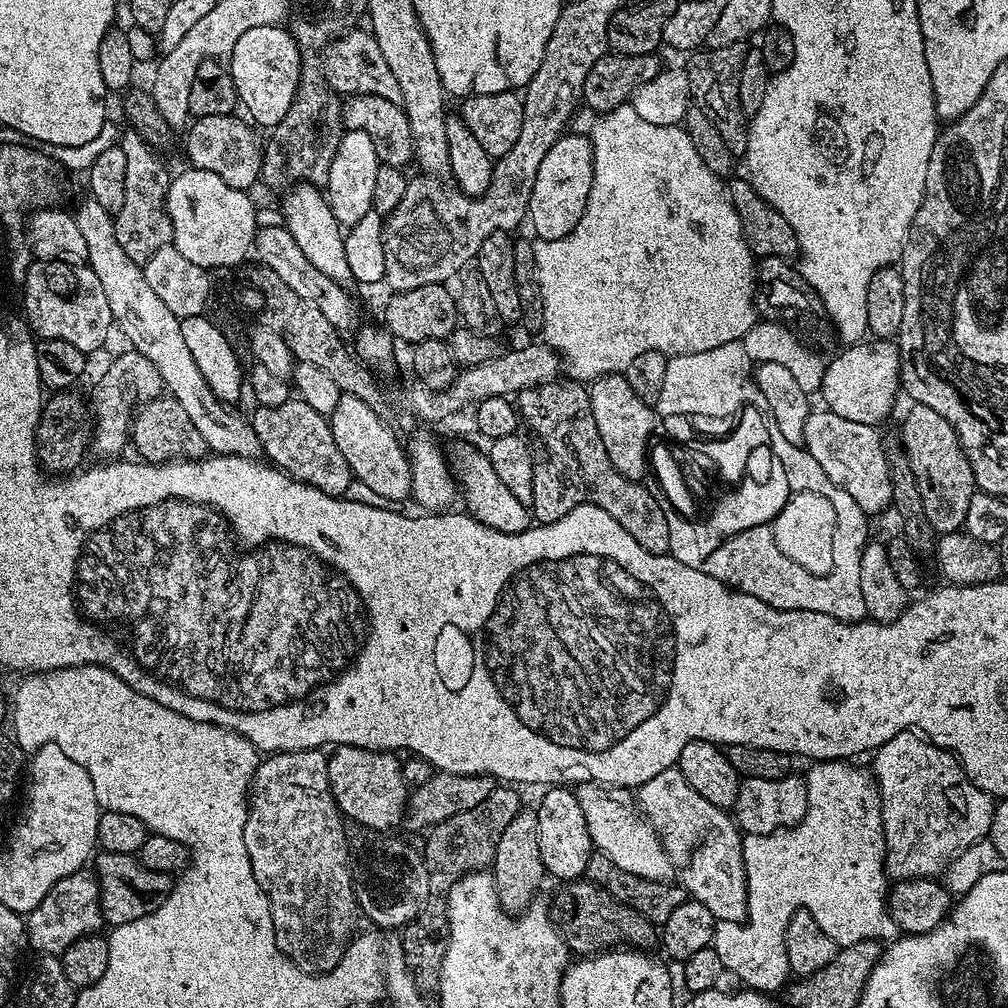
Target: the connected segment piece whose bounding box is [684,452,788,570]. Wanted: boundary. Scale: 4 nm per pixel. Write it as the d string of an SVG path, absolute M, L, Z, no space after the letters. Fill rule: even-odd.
M774 452L772 458L770 458L770 470L766 472L764 480L758 480L754 474L752 474L752 478L748 478L748 482L746 482L746 478L742 482L740 482L740 478L736 478L730 498L708 498L708 502L704 506L718 506L718 508L716 508L714 516L710 518L710 522L698 526L698 530L690 533L694 538L698 538L698 546L696 546L694 552L686 554L686 563L684 564L694 570L702 570L702 554L710 552L720 542L718 540L720 536L742 530L742 528L752 526L756 522L762 522L770 514L774 514L780 508L780 504L784 502L784 496L786 496L786 474L788 472L786 472L782 458L778 456L778 452ZM702 548L708 548L708 550L702 552Z

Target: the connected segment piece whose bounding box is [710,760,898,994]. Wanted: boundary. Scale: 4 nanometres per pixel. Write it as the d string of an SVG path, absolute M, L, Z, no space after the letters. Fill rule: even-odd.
M822 760L811 765L808 773L803 773L802 779L806 786L806 814L800 819L799 824L778 832L771 832L765 836L745 835L740 841L742 846L742 858L746 870L746 886L748 887L748 918L746 922L719 921L712 935L711 948L722 958L722 966L726 971L733 971L740 979L745 989L765 994L776 994L789 983L788 955L784 945L784 935L788 924L792 921L792 915L798 911L806 911L818 922L818 926L838 946L857 944L863 940L879 940L891 942L897 939L898 929L894 918L888 913L888 889L890 881L888 873L884 871L884 831L882 830L882 814L880 813L880 792L876 789L876 778L867 767L859 768L859 763L848 760Z

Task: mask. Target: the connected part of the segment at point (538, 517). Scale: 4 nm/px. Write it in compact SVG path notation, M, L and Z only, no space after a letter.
M554 454L548 458L544 461L541 459L534 466L534 494L530 512L536 524L558 522L579 504L597 504L606 510L606 514L615 518L636 539L638 546L646 551L653 552L655 556L663 556L673 547L674 535L672 536L672 528L668 525L669 513L665 505L659 499L656 501L651 490L643 488L643 483L628 480L618 474L607 454L575 454L564 461Z

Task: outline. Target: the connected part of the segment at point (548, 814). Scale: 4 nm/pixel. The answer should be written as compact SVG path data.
M552 786L534 808L538 818L538 847L542 849L542 866L549 877L560 882L581 879L588 871L588 863L594 854L586 814L578 802L575 791L568 786Z

